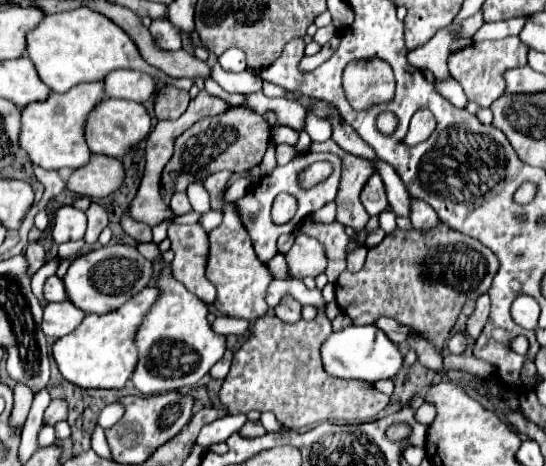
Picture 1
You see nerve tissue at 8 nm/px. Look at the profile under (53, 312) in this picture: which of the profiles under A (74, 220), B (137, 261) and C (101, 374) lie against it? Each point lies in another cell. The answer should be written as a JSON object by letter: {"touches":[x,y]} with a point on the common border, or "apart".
{"A":"apart","B":{"touches":[77,308]},"C":{"touches":[72,331]}}

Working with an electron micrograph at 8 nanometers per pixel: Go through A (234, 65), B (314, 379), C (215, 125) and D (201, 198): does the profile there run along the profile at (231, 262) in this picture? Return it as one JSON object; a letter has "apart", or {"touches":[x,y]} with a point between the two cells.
{"A":"apart","B":{"touches":[259,318]},"C":{"touches":[218,171]},"D":{"touches":[208,195]}}

